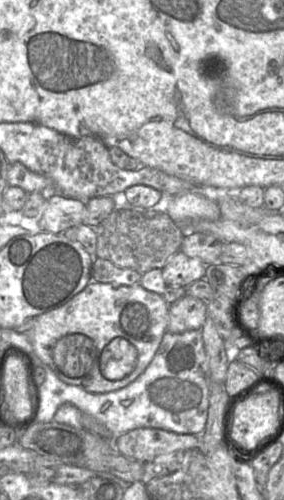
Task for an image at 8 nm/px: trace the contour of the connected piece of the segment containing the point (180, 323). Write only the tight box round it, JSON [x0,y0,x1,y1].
[167,295,207,333]

